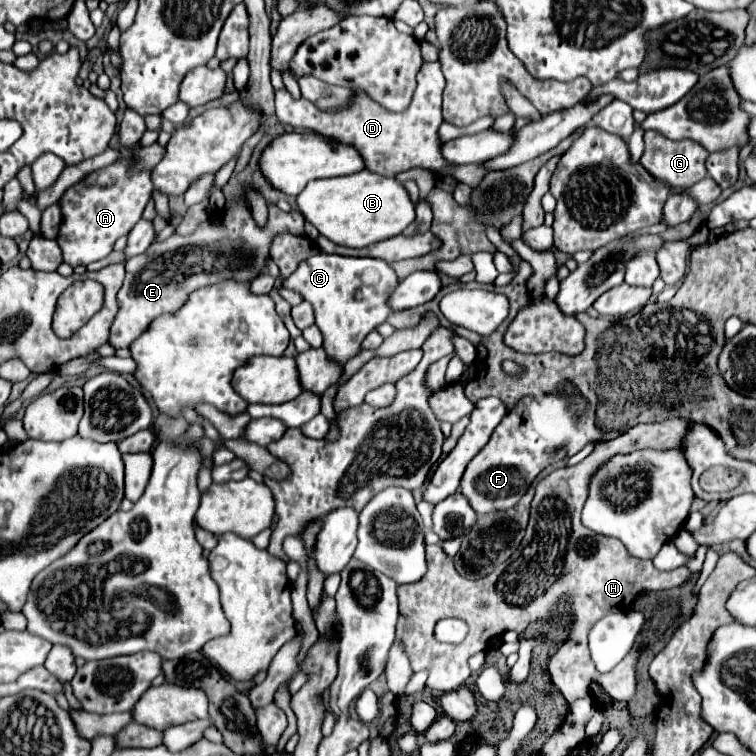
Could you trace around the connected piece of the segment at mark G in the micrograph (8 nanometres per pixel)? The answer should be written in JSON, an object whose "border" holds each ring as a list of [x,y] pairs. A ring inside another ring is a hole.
{"border":[[[645,132],[643,134],[645,140],[645,152],[641,156],[641,166],[657,180],[663,180],[667,184],[695,184],[701,178],[707,176],[707,168],[705,162],[709,158],[709,152],[699,144],[699,142],[691,142],[691,140],[669,140],[659,132]]]}

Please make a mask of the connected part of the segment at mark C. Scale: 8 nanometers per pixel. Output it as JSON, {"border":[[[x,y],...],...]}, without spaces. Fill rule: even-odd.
{"border":[[[323,252],[301,262],[295,274],[285,280],[285,288],[297,290],[313,304],[315,324],[323,332],[323,348],[341,364],[359,354],[363,338],[387,320],[389,298],[397,284],[393,266],[381,258],[349,258]],[[363,272],[367,272],[367,280],[363,280]]]}

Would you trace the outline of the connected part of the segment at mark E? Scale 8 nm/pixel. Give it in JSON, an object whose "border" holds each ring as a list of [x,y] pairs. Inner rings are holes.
{"border":[[[235,204],[231,210],[223,212],[223,222],[225,228],[215,228],[209,222],[203,222],[191,236],[177,236],[173,234],[171,238],[163,240],[163,242],[153,242],[149,246],[149,250],[145,250],[143,254],[131,258],[125,264],[125,282],[117,294],[117,302],[119,302],[119,312],[115,316],[115,322],[111,326],[109,332],[109,344],[113,348],[127,348],[135,338],[141,336],[141,332],[149,326],[149,322],[153,322],[153,318],[165,314],[165,312],[173,312],[181,308],[181,302],[185,302],[185,298],[205,286],[205,284],[213,284],[213,282],[221,282],[225,278],[235,278],[235,280],[253,280],[259,272],[265,270],[265,258],[269,256],[269,238],[273,238],[273,234],[305,234],[303,230],[303,214],[299,212],[281,212],[277,206],[269,206],[269,222],[265,228],[259,228],[251,216],[251,212],[247,208],[243,208],[241,204]]]}

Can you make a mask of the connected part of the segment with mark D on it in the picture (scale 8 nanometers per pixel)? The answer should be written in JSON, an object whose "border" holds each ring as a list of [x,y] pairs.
{"border":[[[437,60],[437,62],[425,62],[423,68],[419,70],[417,90],[405,112],[385,110],[363,90],[353,90],[349,104],[337,106],[333,110],[319,110],[313,102],[305,98],[293,100],[287,90],[277,90],[275,114],[281,124],[313,130],[327,138],[353,144],[365,158],[367,170],[375,174],[395,176],[397,172],[409,168],[425,168],[431,172],[439,172],[443,168],[451,168],[451,164],[441,154],[441,144],[443,144],[439,138],[439,126],[443,124],[441,94],[443,94],[443,72],[441,72],[441,62]]]}

